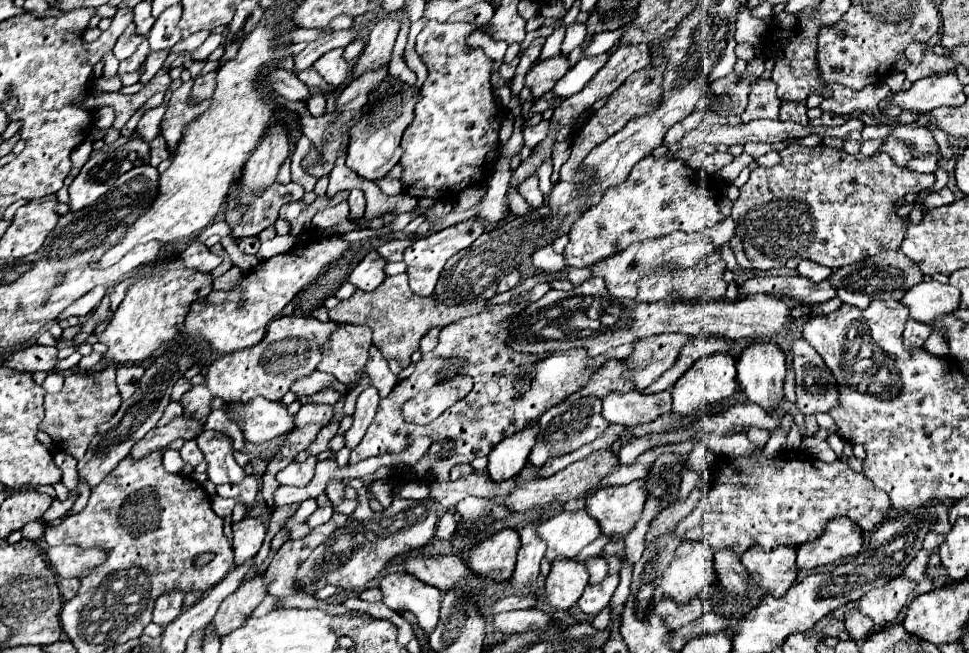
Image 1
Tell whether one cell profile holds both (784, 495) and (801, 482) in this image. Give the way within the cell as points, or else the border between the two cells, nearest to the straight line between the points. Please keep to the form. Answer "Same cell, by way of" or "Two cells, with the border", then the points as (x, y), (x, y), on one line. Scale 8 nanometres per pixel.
Same cell, by way of (780, 491)

